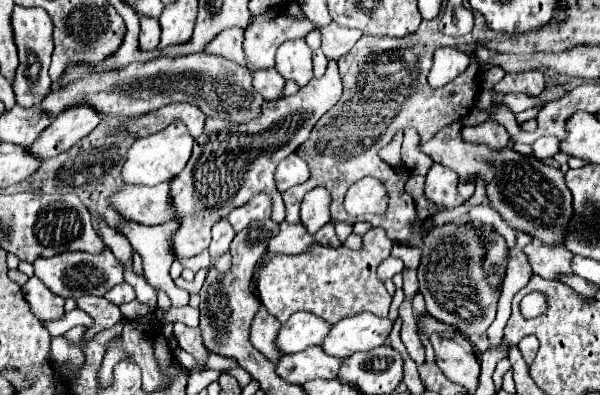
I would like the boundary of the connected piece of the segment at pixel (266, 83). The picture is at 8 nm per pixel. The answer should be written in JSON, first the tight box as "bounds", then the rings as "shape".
{"bounds":[252,68,286,100],"shape":[[[274,68],[252,72],[252,86],[264,96],[264,100],[278,100],[282,94],[284,82],[286,80]]]}

